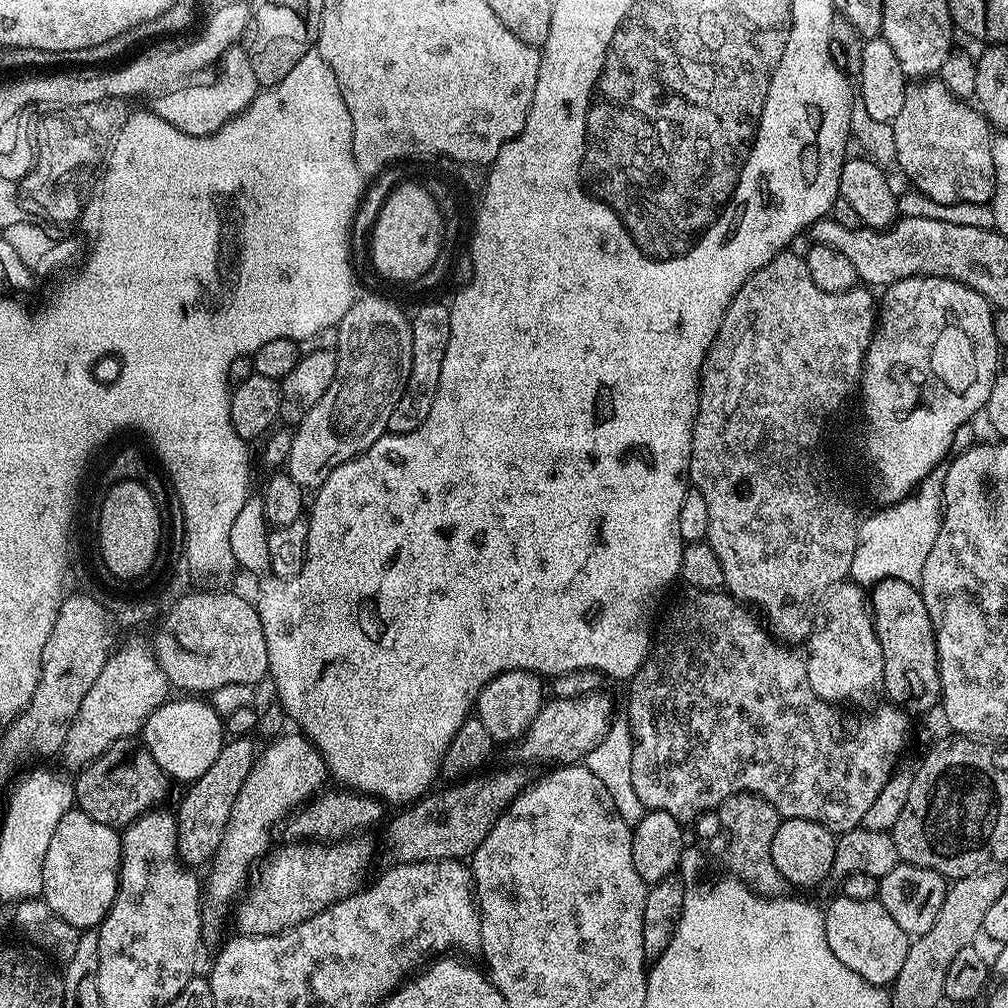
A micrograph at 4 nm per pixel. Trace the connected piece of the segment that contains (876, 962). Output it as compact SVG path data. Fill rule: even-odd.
M837 894L823 913L826 942L830 942L830 950L834 950L838 962L850 966L854 974L871 984L888 986L895 982L898 970L902 970L902 962L906 962L910 937L898 927L894 918L890 918L886 906L882 906L879 899L859 900Z

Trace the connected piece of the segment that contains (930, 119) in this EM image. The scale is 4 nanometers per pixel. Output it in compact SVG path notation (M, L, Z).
M916 78L908 84L906 98L902 101L902 110L898 113L898 118L892 121L891 126L894 134L894 146L896 147L895 163L900 164L900 168L913 180L915 191L922 193L926 198L932 199L936 203L982 203L987 204L995 194L995 174L994 174L994 154L992 146L994 132L987 120L984 119L979 107L973 106L967 99L955 96L947 86L938 78Z

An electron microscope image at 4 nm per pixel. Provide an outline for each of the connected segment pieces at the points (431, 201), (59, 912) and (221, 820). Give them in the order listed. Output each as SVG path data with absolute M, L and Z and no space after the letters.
M423 183L398 185L385 198L372 228L372 264L377 274L388 280L415 282L431 270L446 241L443 219L435 198L427 193Z
M73 810L65 812L62 822L50 837L46 858L42 858L42 890L40 896L59 920L66 921L78 930L92 930L106 918L120 886L120 838L121 833L113 825L94 822L90 814Z
M232 738L225 743L223 750L214 758L210 770L202 774L202 778L191 781L187 785L188 793L180 800L180 809L175 809L176 817L176 849L175 855L184 866L196 866L211 861L213 852L220 844L224 833L224 823L228 821L230 810L234 806L234 798L238 790L242 790L242 782L246 774L250 774L252 763L256 761L257 749L252 749L251 739Z

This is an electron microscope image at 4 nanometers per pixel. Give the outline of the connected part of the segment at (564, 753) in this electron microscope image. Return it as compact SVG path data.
M604 690L576 698L557 696L549 699L540 708L540 713L522 737L520 752L524 756L556 760L552 762L560 766L583 761L590 754L590 750L594 750L594 746L598 746L598 742L606 738L606 730L610 730L613 719L612 700Z

